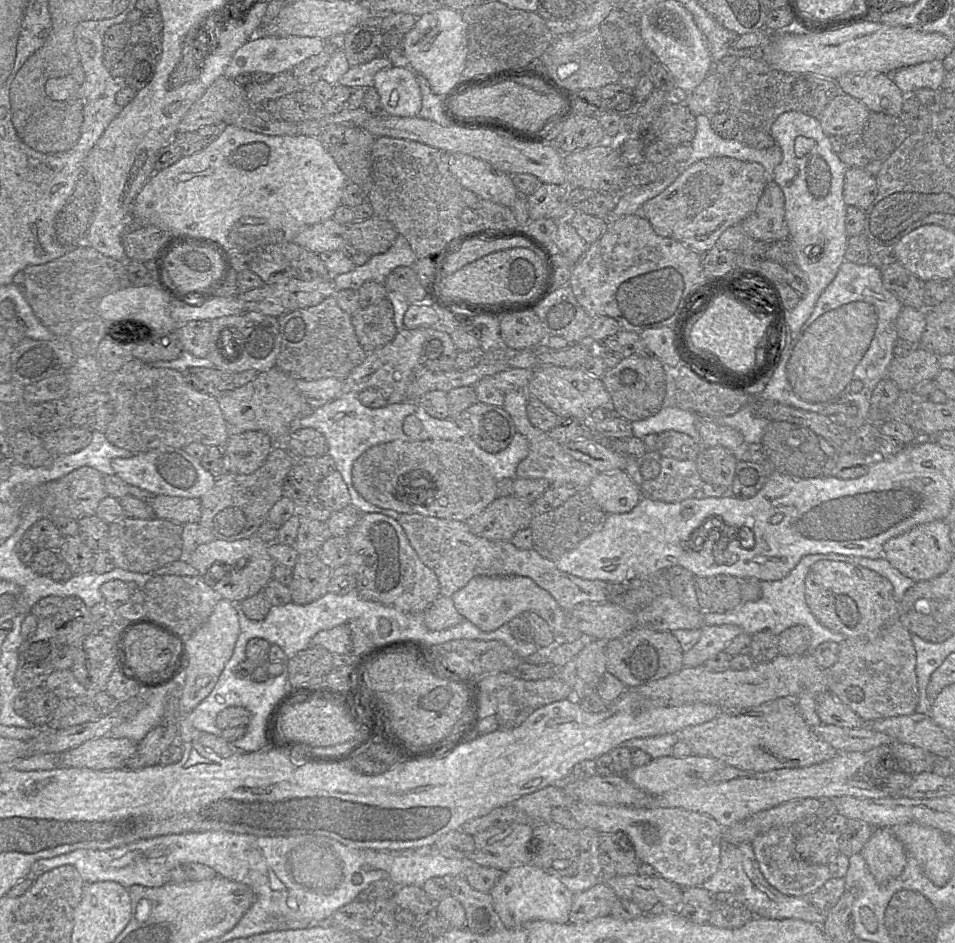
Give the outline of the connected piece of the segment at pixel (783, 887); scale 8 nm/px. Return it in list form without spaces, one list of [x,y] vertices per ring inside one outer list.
[[[777,827],[757,836],[751,845],[760,871],[770,885],[786,895],[807,896],[823,886],[832,876],[828,865],[810,864],[800,859],[795,850],[796,841],[791,827]]]

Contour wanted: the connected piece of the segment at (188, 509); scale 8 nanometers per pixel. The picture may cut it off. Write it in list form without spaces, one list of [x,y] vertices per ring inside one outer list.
[[[156,495],[151,500],[151,507],[157,518],[175,521],[182,525],[199,523],[202,516],[200,498]]]

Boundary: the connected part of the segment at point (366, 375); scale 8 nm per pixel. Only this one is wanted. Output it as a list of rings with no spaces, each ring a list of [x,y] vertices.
[[[435,327],[403,328],[386,345],[369,352],[365,359],[342,379],[341,394],[360,393],[366,388],[378,388],[389,401],[405,401],[406,390],[413,373],[421,364],[421,354],[425,340]]]

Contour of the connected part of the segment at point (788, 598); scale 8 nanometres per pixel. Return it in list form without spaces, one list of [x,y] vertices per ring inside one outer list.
[[[834,553],[811,554],[801,558],[795,568],[784,578],[775,581],[760,581],[761,597],[756,601],[743,602],[743,604],[734,611],[726,613],[714,613],[703,611],[704,624],[706,625],[725,625],[731,624],[739,626],[743,632],[753,635],[757,632],[771,632],[778,636],[782,631],[795,625],[803,625],[810,629],[812,639],[808,648],[811,653],[823,642],[835,642],[840,644],[846,637],[836,634],[823,626],[812,614],[805,601],[805,577],[810,567],[820,560],[831,561],[851,561],[861,556],[846,556]]]

